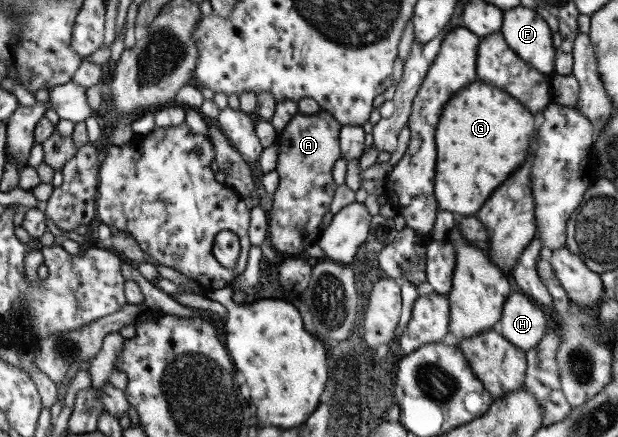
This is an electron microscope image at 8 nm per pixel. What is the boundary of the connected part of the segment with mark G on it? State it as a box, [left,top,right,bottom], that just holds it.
[433,82,536,216]

